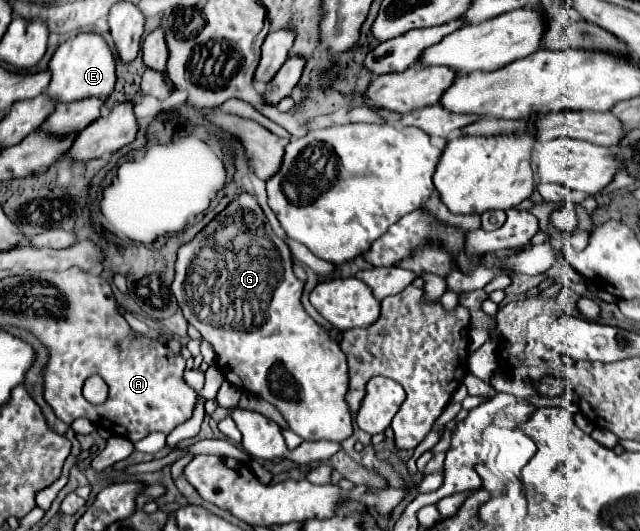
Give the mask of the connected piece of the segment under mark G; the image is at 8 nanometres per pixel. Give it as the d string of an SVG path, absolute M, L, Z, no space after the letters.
M250 193L238 195L192 241L180 247L172 283L184 319L214 347L216 365L232 385L256 393L278 407L290 429L302 439L330 439L340 443L352 435L352 417L344 401L348 365L340 345L330 337L330 331L306 313L302 289L304 283L298 281L292 271L292 253L288 245L274 235L262 207Z

